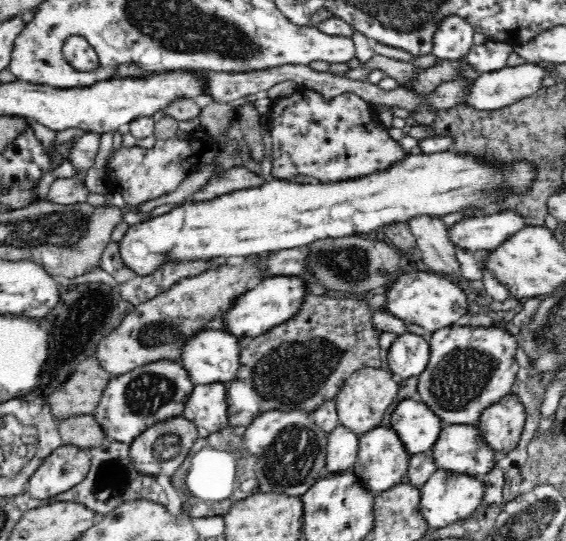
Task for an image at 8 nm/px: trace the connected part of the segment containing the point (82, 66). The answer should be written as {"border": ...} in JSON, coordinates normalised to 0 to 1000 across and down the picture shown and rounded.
{"border":[[[120,67],[108,92],[111,111],[138,133],[154,139],[173,122],[170,92],[148,67]]]}

